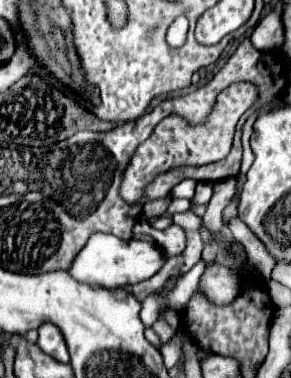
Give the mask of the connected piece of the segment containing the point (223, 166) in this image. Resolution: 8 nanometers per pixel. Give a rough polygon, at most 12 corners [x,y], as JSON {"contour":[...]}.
{"contour":[[241,124],[231,152],[213,164],[181,168],[161,174],[155,184],[173,180],[225,180],[239,174],[241,166]]}

